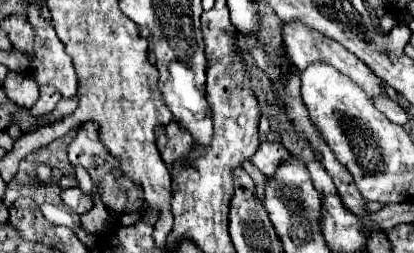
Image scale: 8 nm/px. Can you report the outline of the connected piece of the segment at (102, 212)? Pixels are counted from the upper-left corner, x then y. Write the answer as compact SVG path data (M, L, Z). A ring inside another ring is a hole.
M93 187L94 207L87 213L80 216L82 228L88 234L94 234L99 231L103 223L108 219L109 212L101 200L101 194L98 187Z

